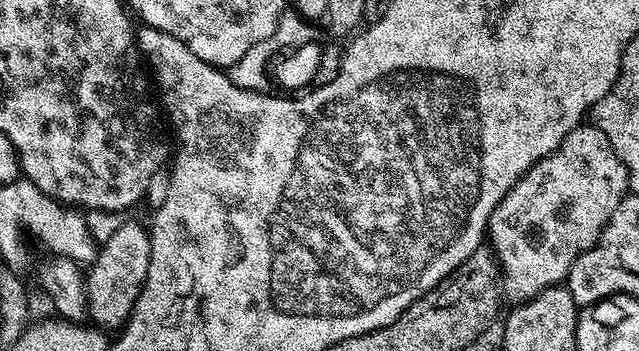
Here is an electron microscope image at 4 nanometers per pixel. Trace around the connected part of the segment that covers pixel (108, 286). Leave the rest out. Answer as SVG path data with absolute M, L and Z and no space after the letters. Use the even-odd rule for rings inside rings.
M138 222L118 224L108 240L101 243L96 257L89 267L90 275L84 278L86 289L86 308L93 325L114 332L125 327L126 321L134 310L136 300L148 276L150 259L150 232Z

